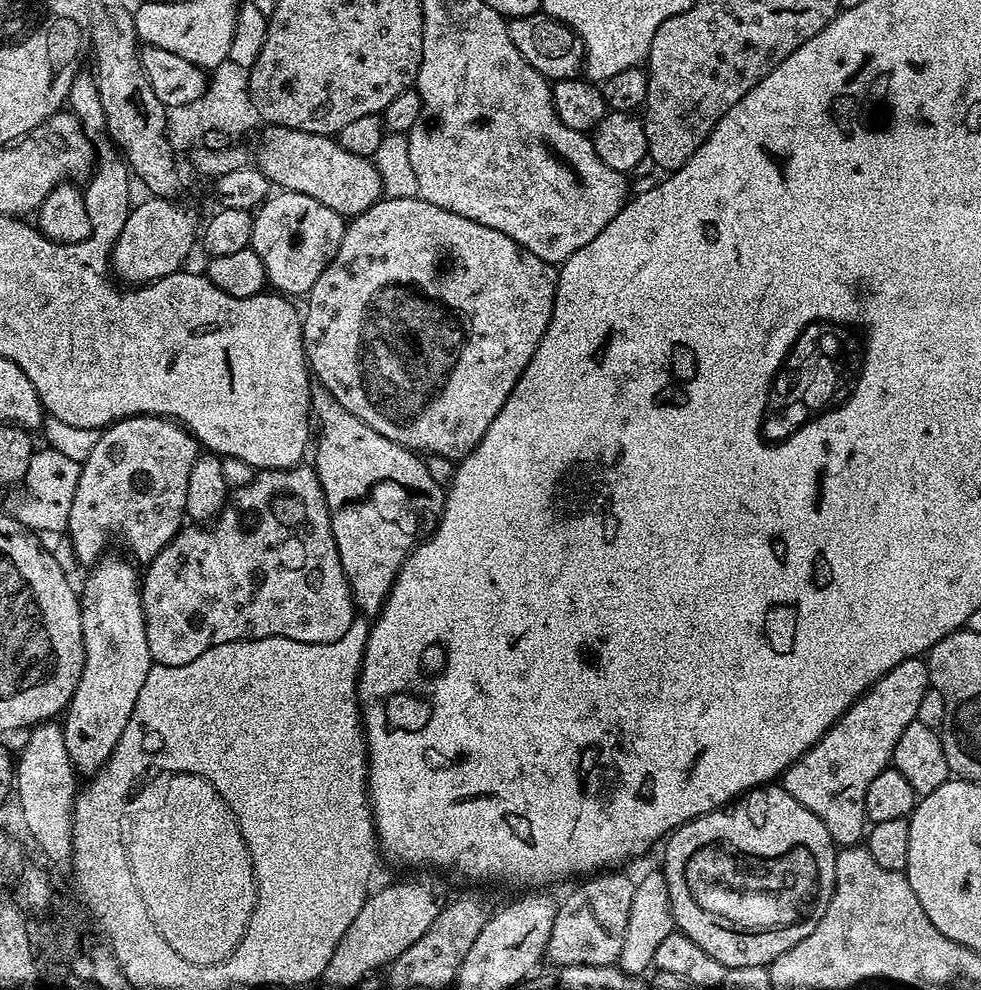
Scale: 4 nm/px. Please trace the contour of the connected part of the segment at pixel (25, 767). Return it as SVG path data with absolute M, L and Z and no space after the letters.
M45 722L36 725L27 733L28 741L24 749L18 752L18 759L14 764L14 796L20 799L20 816L32 835L32 840L53 860L60 864L72 859L72 811L76 805L78 791L78 773L72 764L70 750L67 749L67 740L64 737L63 727L56 722Z

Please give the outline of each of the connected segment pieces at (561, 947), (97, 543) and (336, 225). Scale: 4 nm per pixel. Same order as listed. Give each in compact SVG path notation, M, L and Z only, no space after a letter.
M612 870L607 874L596 874L585 879L568 897L559 901L554 918L554 926L550 930L547 963L556 964L560 968L569 968L579 964L590 966L615 965L622 954L622 942L626 942L626 922L630 919L630 901L634 898L636 880L623 876L623 871Z
M128 416L125 420L117 420L116 423L108 425L100 432L98 442L94 445L94 450L90 451L90 456L80 465L80 477L78 478L77 490L74 493L74 502L71 503L68 529L66 535L72 540L74 554L81 565L91 566L105 555L108 543L112 539L121 540L128 547L127 555L133 561L150 562L159 552L162 551L179 534L180 529L186 524L186 486L190 486L190 466L194 466L197 456L201 455L202 449L196 443L195 436L182 424L177 424L175 420L169 420L166 416Z
M283 190L269 195L255 209L252 221L254 234L251 248L266 266L268 284L276 287L273 289L277 293L289 298L307 297L328 261L334 258L346 227L345 217L330 210L330 206L322 206L322 202L314 202L314 198L306 194Z

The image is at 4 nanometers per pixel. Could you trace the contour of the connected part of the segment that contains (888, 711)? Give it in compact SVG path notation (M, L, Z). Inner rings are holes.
M913 658L898 662L894 670L882 677L878 682L874 682L864 695L857 698L826 730L826 734L802 758L795 760L791 766L786 769L782 777L782 787L788 791L790 798L798 798L810 814L814 814L826 826L830 838L837 846L856 846L865 839L866 836L866 817L864 815L864 799L866 790L878 774L882 774L884 768L892 763L894 746L898 746L898 738L902 738L902 730L906 726L916 723L918 714L918 705L922 702L922 694L929 690L928 666L923 659Z

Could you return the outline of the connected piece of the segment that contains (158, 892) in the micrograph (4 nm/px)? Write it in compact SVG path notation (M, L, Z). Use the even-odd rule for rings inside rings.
M171 770L153 776L156 776L153 780L145 779L135 789L134 795L122 809L120 833L124 839L124 855L130 866L132 883L136 885L142 902L146 902L146 914L150 914L150 922L154 922L158 934L162 934L162 938L166 938L166 942L170 942L174 954L178 954L182 958L186 958L186 962L198 966L221 964L236 949L240 939L244 937L244 931L250 922L252 911L256 905L256 875L252 869L248 843L242 838L242 830L238 826L235 814L232 812L231 803L221 796L217 788L205 776L195 776L189 772L174 772Z

